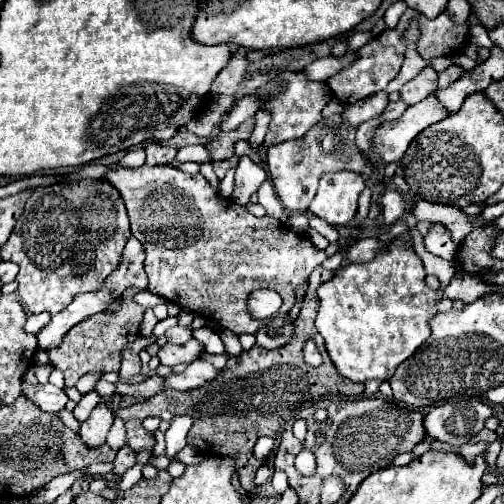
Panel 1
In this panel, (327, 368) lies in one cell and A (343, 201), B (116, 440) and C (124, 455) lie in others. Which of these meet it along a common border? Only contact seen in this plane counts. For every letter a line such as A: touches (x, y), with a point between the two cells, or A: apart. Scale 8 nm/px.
A: apart
B: touches (125, 427)
C: touches (131, 448)

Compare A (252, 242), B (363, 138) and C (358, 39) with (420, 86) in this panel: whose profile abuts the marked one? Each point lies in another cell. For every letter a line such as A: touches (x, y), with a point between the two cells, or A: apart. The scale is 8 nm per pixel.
A: apart
B: apart
C: apart

